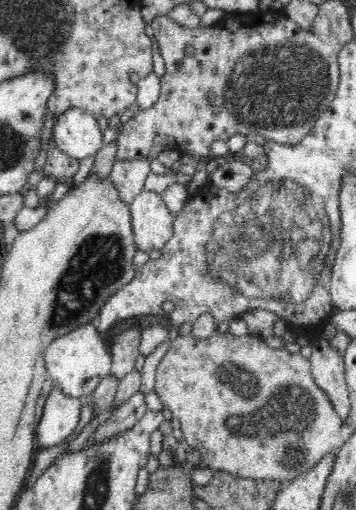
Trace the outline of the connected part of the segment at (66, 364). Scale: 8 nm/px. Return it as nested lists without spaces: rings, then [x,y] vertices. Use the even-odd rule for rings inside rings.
[[[92,324],[79,325],[69,334],[55,338],[46,348],[46,374],[65,396],[86,400],[91,397],[101,379],[111,374],[112,358],[99,334],[99,330]]]

